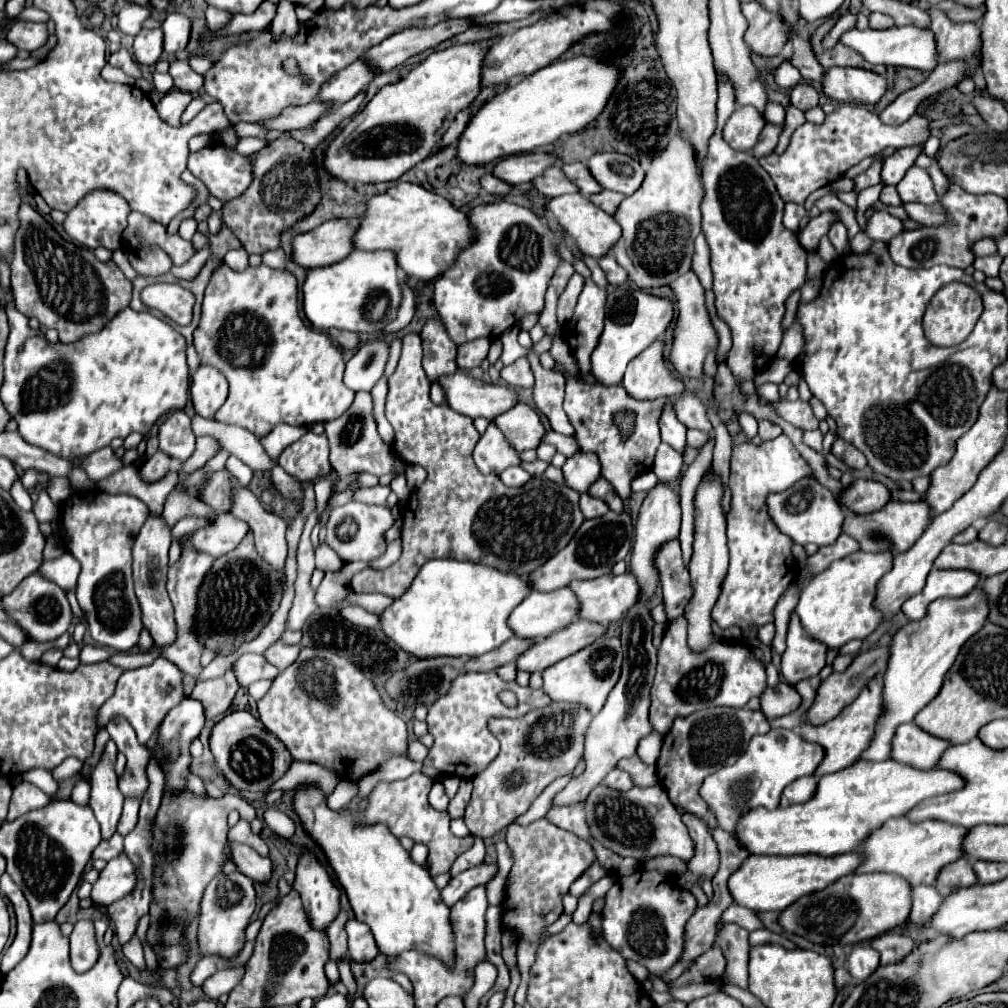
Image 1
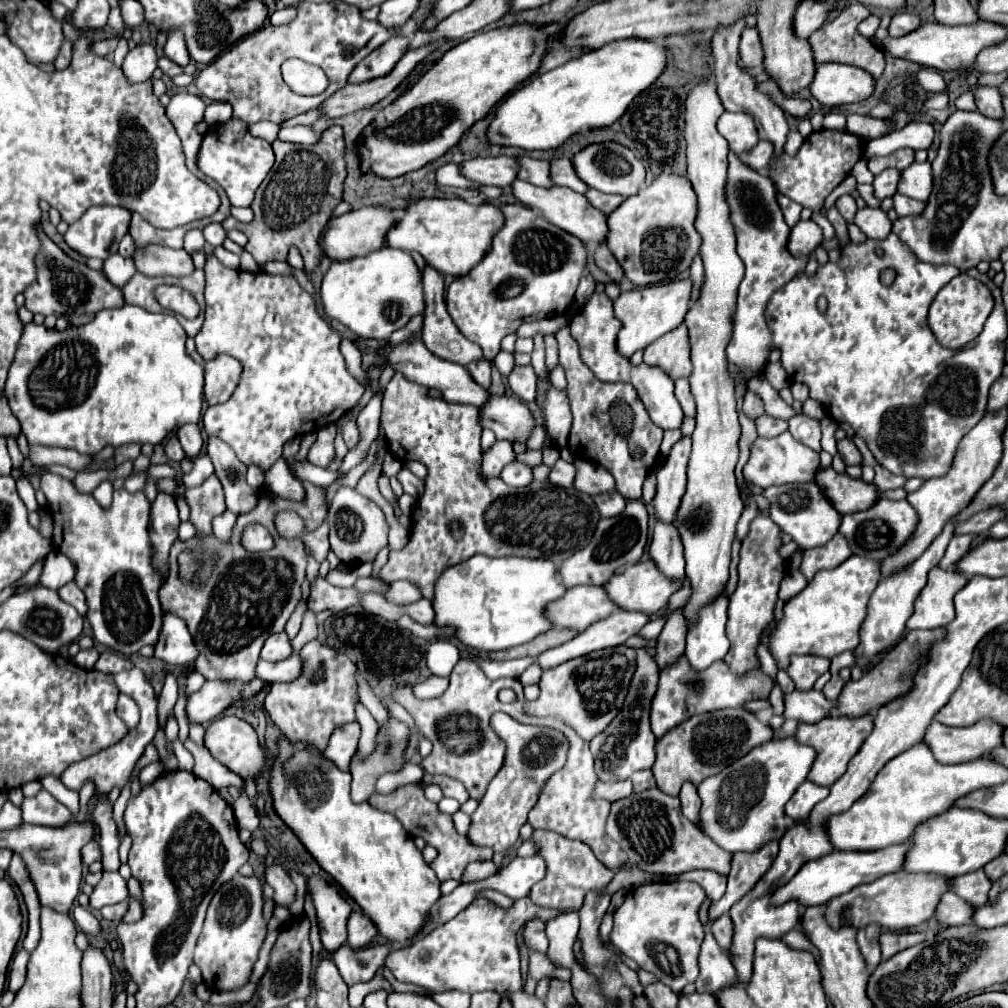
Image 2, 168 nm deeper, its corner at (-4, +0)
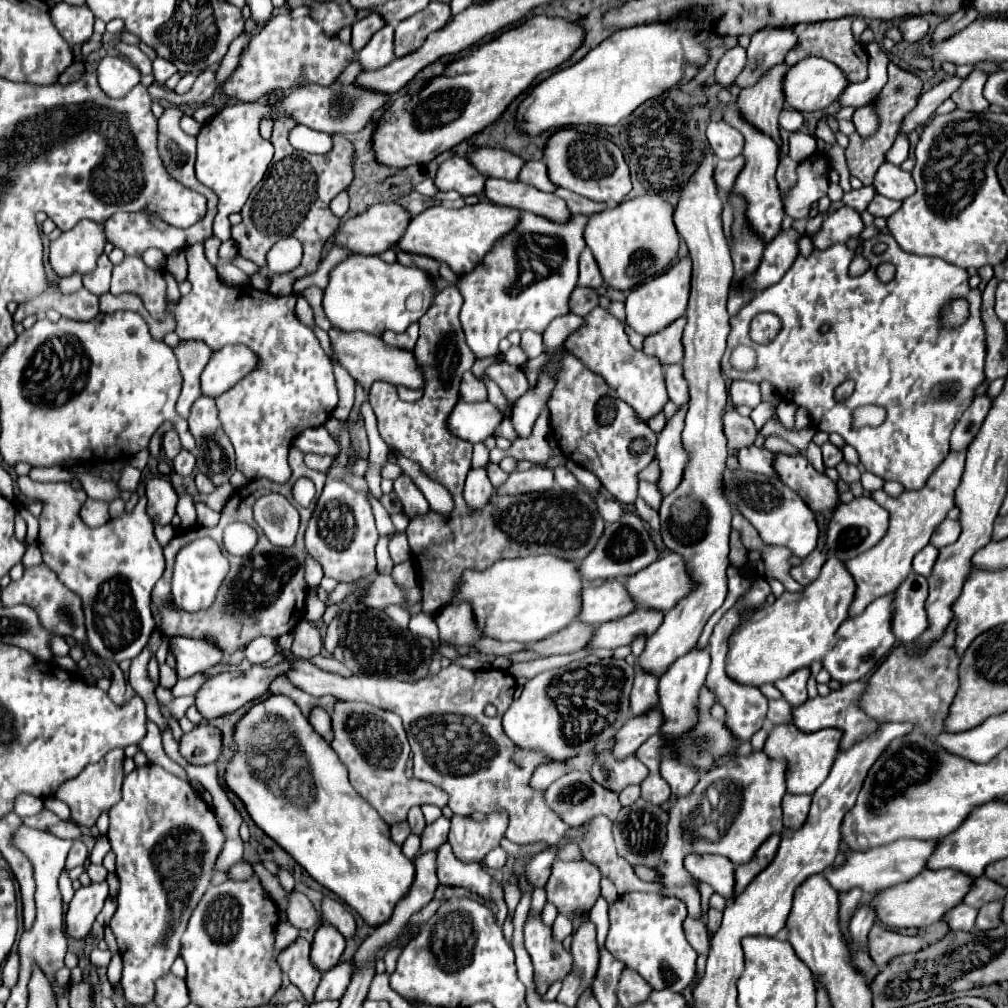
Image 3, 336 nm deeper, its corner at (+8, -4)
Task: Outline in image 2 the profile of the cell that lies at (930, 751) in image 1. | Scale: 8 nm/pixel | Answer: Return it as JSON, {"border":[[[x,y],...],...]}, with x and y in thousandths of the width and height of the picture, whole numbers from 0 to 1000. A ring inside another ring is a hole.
{"border":[[[982,712],[958,722],[942,722],[925,714],[923,724],[919,724],[917,736],[925,742],[929,754],[935,758],[962,756],[992,742],[996,722],[998,720]]]}

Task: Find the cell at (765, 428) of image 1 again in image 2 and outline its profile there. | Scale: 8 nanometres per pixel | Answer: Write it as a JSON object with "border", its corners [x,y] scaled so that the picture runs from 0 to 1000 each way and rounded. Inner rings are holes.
{"border":[[[754,413],[748,419],[750,419],[752,433],[758,433],[758,435],[768,435],[768,433],[776,431],[778,427],[782,427],[782,421],[778,417],[764,415],[764,413]]]}

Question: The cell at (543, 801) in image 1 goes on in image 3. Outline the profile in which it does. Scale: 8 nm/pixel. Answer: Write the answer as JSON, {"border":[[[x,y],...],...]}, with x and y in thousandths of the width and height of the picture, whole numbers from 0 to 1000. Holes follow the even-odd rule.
{"border":[[[490,841],[488,845],[484,845],[484,849],[478,853],[480,859],[486,859],[486,861],[498,861],[504,853],[504,847],[500,841]]]}

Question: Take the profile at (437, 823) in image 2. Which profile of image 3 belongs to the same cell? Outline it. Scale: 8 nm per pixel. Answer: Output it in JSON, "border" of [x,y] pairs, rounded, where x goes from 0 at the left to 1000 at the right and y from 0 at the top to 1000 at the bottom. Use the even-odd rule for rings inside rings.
{"border":[[[440,835],[435,843],[433,853],[433,869],[437,877],[440,879],[456,879],[464,885],[470,885],[474,889],[480,889],[486,893],[486,875],[488,871],[480,865],[476,855],[460,857],[450,847],[444,835]]]}

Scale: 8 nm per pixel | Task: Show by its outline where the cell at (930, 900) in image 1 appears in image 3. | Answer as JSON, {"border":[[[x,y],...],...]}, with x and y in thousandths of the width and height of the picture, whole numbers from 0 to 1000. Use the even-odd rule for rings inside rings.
{"border":[[[950,897],[946,901],[942,901],[942,905],[938,905],[938,909],[935,911],[942,923],[964,923],[966,921],[966,913],[968,913],[970,903]]]}

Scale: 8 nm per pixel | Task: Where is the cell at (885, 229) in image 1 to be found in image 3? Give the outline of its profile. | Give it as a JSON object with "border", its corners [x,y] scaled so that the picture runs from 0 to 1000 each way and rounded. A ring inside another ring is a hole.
{"border":[[[831,206],[829,210],[817,216],[815,228],[808,234],[808,244],[812,248],[819,248],[823,242],[839,240],[841,236],[851,236],[857,228],[855,214],[847,210],[847,206]]]}

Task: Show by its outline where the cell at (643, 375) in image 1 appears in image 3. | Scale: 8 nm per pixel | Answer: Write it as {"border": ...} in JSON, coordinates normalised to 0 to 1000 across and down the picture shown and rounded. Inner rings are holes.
{"border":[[[673,315],[671,319],[667,319],[663,325],[659,325],[653,331],[641,333],[639,335],[639,349],[643,353],[651,353],[655,357],[657,363],[663,361],[675,361],[677,359],[677,327],[679,327],[681,315]]]}

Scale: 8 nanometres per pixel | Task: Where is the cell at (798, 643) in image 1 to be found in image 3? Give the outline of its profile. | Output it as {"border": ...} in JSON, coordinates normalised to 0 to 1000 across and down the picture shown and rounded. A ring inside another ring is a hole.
{"border":[[[794,663],[792,667],[786,667],[784,671],[780,671],[778,675],[772,675],[770,683],[776,687],[780,696],[784,696],[786,700],[794,700],[802,692],[802,688],[800,688],[802,673],[804,673],[804,663]]]}

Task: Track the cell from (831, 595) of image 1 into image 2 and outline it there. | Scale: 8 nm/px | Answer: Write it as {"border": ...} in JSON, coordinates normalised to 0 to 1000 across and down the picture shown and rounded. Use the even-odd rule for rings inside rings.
{"border":[[[843,552],[831,563],[812,567],[802,581],[778,599],[778,611],[762,631],[762,645],[774,665],[780,665],[786,649],[827,653],[851,641],[851,623],[859,611],[861,595],[873,577],[873,560]]]}

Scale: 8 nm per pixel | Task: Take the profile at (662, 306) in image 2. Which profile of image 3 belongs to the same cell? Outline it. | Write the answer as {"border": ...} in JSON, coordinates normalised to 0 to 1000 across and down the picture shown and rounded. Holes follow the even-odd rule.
{"border":[[[679,256],[671,264],[667,264],[661,272],[637,282],[635,286],[629,286],[621,296],[621,321],[633,331],[645,333],[649,329],[657,329],[657,325],[663,325],[671,315],[675,315],[681,310],[683,302],[685,264],[687,264],[685,258]]]}

